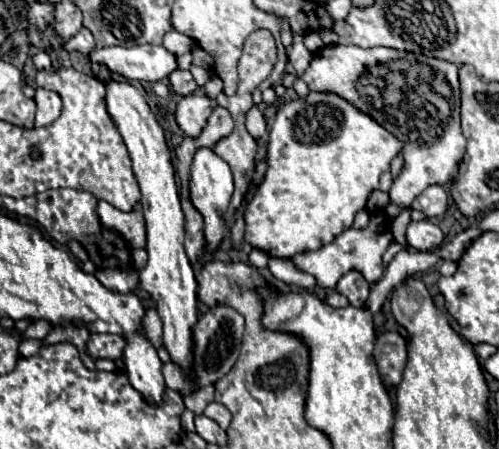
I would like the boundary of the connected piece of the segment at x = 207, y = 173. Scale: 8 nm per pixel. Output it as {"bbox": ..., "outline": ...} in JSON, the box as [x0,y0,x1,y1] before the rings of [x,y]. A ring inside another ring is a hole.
{"bbox":[189,147,233,251],"outline":[[[199,147],[193,155],[191,161],[191,181],[189,181],[189,191],[191,191],[191,201],[197,207],[197,211],[203,215],[205,219],[205,239],[207,239],[207,247],[213,251],[219,247],[227,227],[225,227],[225,211],[229,205],[229,199],[233,195],[233,175],[229,165],[209,147]]]}

